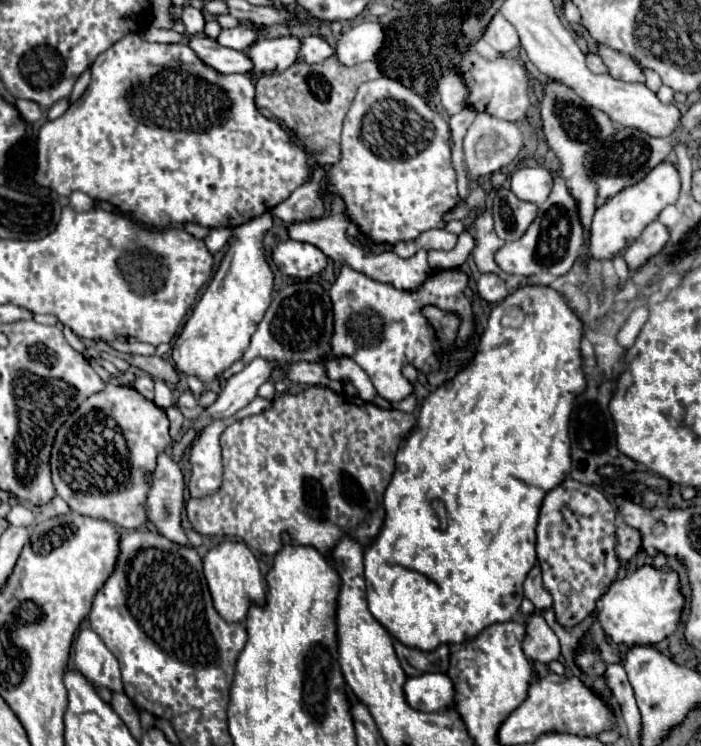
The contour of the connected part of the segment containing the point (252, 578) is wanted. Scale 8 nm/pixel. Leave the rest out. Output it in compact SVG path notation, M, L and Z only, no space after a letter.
M222 540L220 544L214 544L206 550L204 556L204 576L214 600L214 608L218 614L228 622L240 622L246 618L246 610L252 602L262 604L264 602L264 578L260 574L260 566L256 556L246 544L234 542L234 540Z

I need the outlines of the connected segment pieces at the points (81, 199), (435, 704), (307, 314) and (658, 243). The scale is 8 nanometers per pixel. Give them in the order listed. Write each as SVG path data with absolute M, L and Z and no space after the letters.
M72 192L70 196L70 206L76 210L90 210L94 206L94 200L82 192Z
M424 674L408 678L406 700L420 712L444 712L454 706L454 682L448 674Z
M294 280L286 286L282 286L274 294L272 304L264 314L264 320L258 324L258 330L252 334L252 342L250 342L248 350L242 354L240 360L236 360L230 368L226 368L220 374L220 378L234 376L254 358L264 358L264 360L276 362L280 366L288 366L288 364L296 364L296 362L322 362L330 380L352 382L358 388L360 398L370 402L370 398L376 396L376 390L372 388L368 374L348 356L338 356L338 358L330 356L332 334L334 334L334 308L332 308L330 294L318 282Z
M654 220L652 224L646 226L646 230L632 242L632 246L622 256L630 270L640 268L640 264L644 264L648 256L660 252L660 248L664 248L666 242L668 242L668 228L662 222Z

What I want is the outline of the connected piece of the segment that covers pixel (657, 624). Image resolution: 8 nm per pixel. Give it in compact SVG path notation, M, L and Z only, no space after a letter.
M642 566L622 580L616 580L596 602L596 618L602 630L626 646L650 646L670 636L680 620L684 598L680 594L678 574Z

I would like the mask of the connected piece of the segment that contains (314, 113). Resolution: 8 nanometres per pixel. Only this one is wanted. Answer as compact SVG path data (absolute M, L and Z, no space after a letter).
M334 56L320 64L298 62L284 72L262 74L256 80L256 106L266 118L272 118L290 130L294 142L308 152L308 164L314 168L318 164L332 166L340 160L340 132L342 120L350 110L350 104L360 88L360 84L382 76L376 60L362 62L354 66L344 66Z

